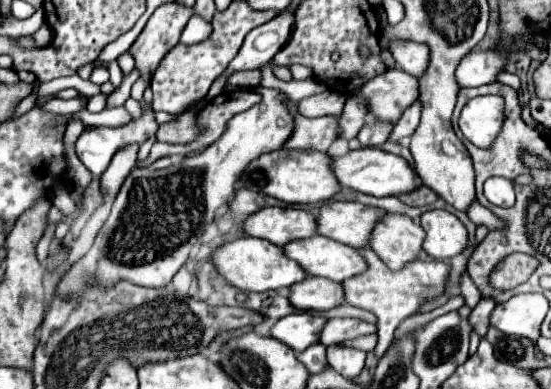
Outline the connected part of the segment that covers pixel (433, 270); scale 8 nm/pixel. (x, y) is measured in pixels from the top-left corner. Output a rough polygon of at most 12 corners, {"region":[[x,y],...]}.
{"region":[[369,248],[367,270],[341,282],[345,302],[377,316],[375,358],[399,322],[443,294],[449,264],[389,270]]}

